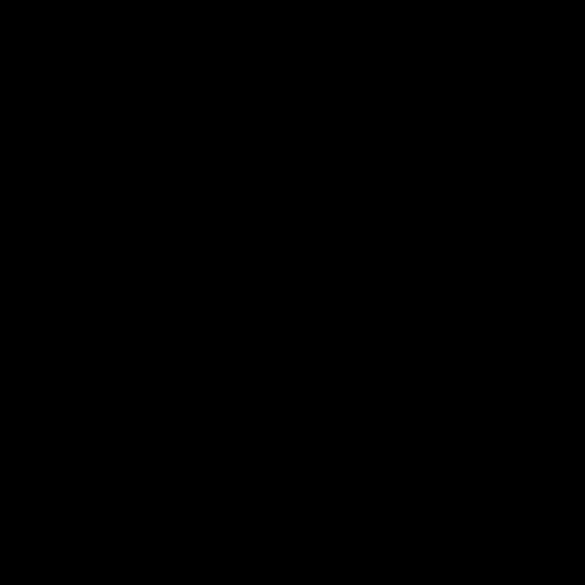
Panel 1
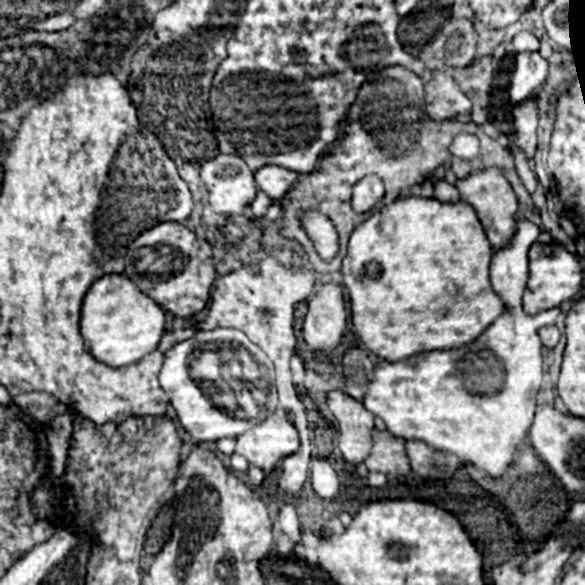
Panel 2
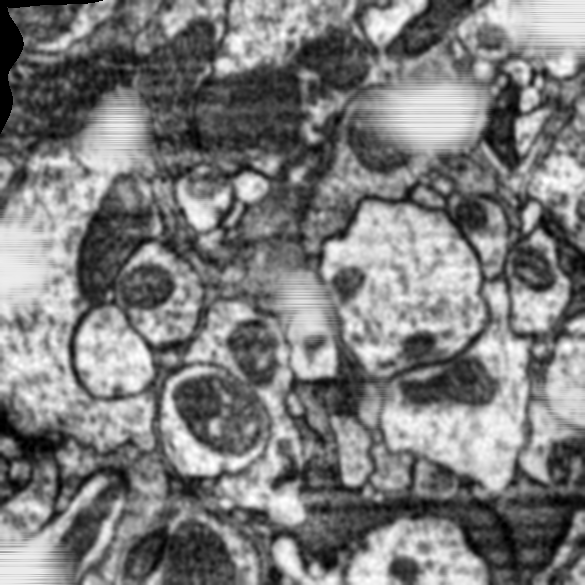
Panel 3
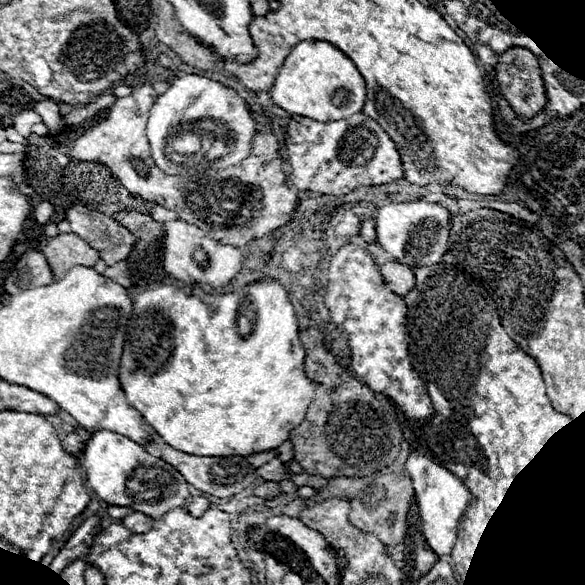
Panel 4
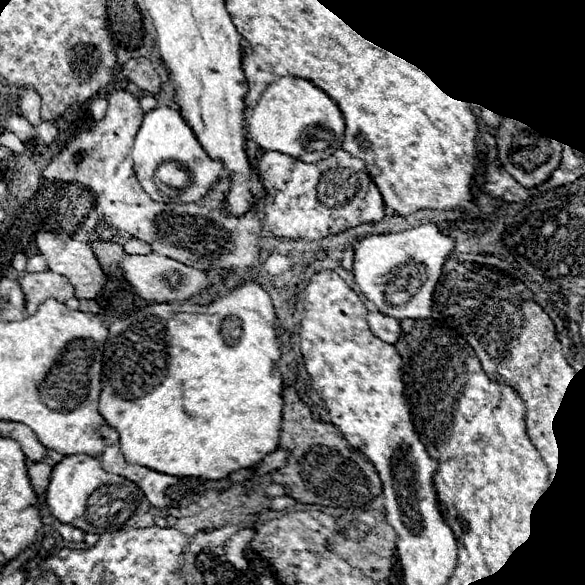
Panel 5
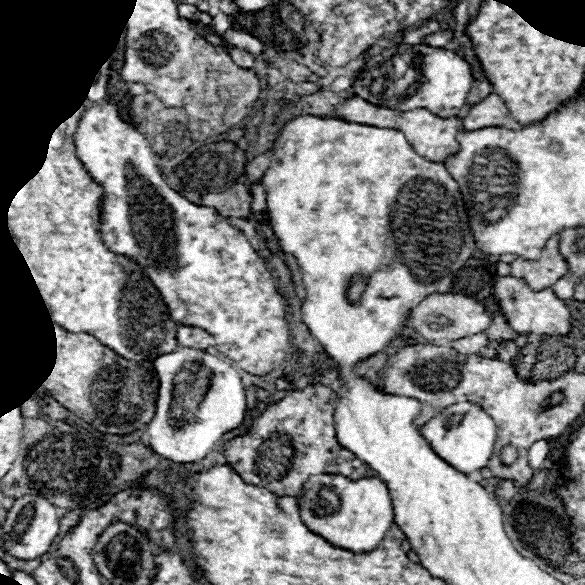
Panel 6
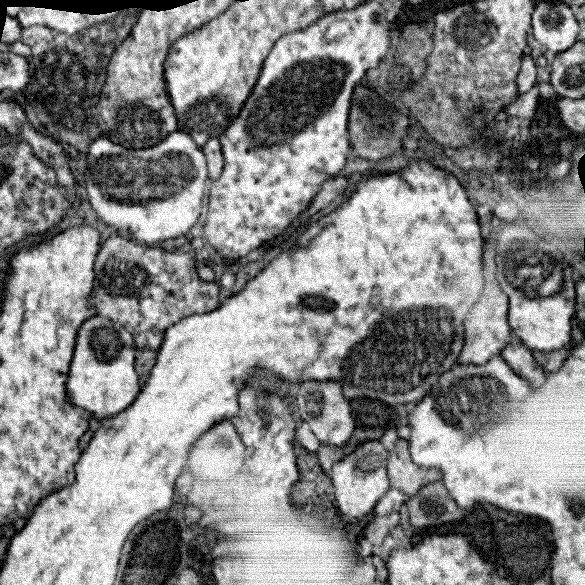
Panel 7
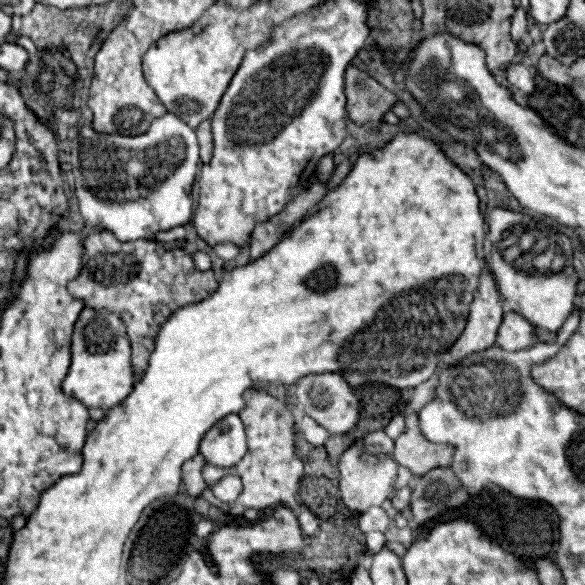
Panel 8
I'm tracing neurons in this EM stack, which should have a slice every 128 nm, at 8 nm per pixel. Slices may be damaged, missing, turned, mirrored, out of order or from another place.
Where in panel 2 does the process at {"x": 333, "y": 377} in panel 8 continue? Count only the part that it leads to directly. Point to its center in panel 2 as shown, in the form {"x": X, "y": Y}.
{"x": 325, "y": 322}

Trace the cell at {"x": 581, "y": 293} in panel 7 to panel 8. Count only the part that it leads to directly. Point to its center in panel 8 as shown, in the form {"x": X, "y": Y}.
{"x": 508, "y": 432}

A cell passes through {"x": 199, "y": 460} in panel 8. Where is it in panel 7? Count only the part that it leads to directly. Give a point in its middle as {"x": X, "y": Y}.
{"x": 185, "y": 483}

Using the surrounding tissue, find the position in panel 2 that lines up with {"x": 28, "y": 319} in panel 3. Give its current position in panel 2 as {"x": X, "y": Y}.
{"x": 36, "y": 291}

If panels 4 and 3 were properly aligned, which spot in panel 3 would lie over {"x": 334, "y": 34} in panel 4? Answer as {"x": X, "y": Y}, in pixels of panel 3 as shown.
{"x": 62, "y": 375}

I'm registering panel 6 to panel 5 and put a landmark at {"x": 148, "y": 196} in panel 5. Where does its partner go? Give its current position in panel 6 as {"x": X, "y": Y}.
{"x": 468, "y": 393}

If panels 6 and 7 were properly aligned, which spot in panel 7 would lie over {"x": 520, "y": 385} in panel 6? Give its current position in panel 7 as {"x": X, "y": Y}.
{"x": 282, "y": 488}

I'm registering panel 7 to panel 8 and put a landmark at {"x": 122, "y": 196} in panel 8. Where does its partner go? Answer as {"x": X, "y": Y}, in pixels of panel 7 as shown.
{"x": 126, "y": 207}

